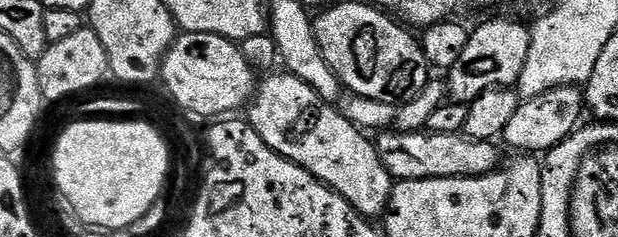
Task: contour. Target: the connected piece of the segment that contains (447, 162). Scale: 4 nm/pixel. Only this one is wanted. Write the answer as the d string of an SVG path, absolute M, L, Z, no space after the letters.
M389 130L376 138L378 155L397 181L434 178L479 178L499 167L497 145L491 142L476 142L461 133L438 133L430 131L401 132Z

